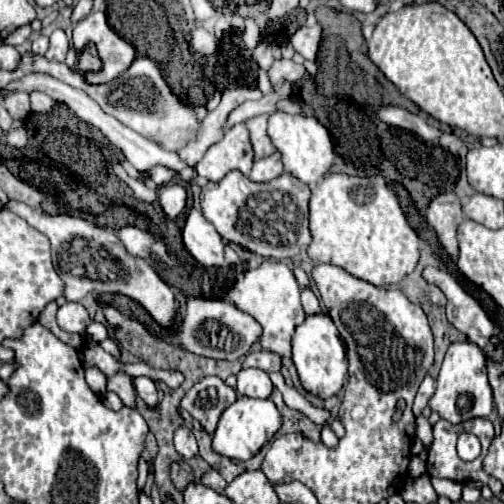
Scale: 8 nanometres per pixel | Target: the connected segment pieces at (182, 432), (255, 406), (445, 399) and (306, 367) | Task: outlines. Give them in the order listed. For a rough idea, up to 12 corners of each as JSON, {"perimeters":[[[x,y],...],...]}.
{"perimeters":[[[186,426],[174,434],[174,446],[184,460],[198,456],[196,438]],[[242,396],[222,412],[212,448],[250,460],[280,428],[274,402]],[[450,344],[428,406],[460,424],[490,416],[486,356]],[[328,314],[306,316],[292,336],[302,386],[342,390],[346,346]]]}

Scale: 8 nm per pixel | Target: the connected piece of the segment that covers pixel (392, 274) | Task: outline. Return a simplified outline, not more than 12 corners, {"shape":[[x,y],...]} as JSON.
{"shape":[[324,176],[308,256],[374,286],[420,238],[382,176]]}

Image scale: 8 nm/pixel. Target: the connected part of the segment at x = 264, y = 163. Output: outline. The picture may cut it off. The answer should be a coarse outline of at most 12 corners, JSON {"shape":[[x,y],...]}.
{"shape":[[282,154],[254,162],[250,178],[268,182],[284,172]]}

